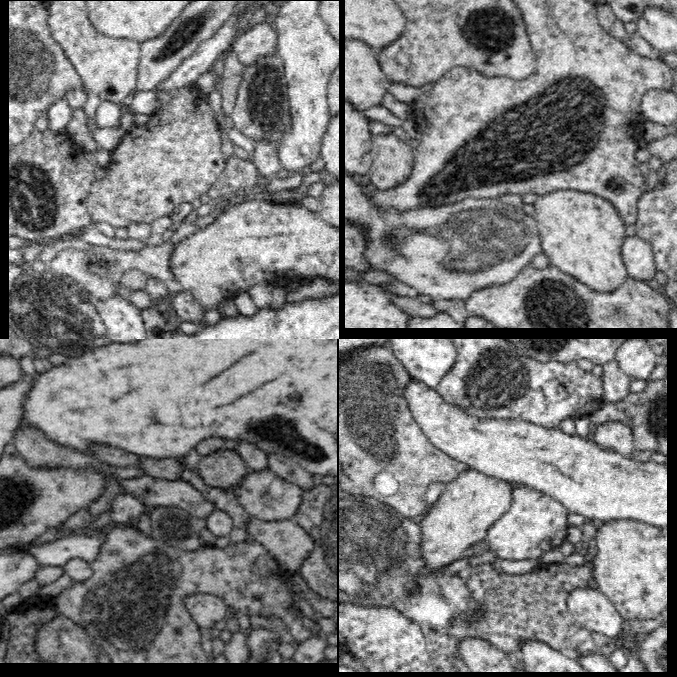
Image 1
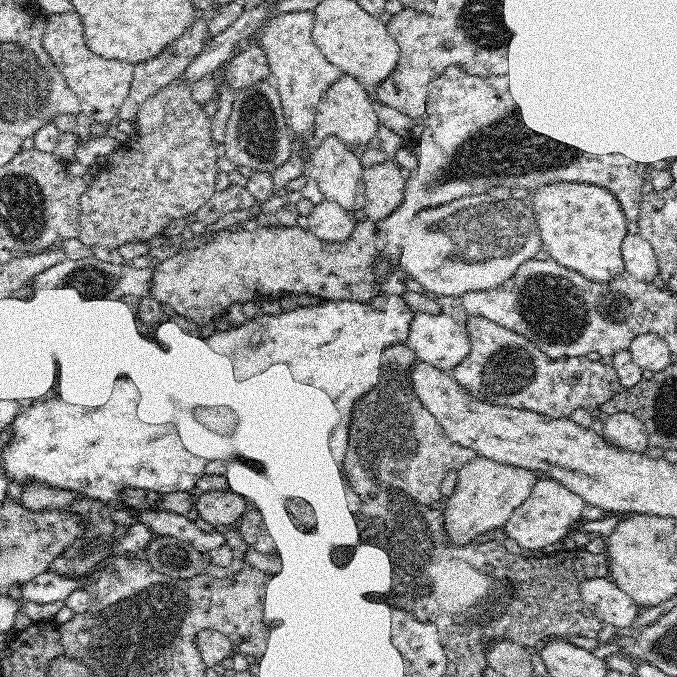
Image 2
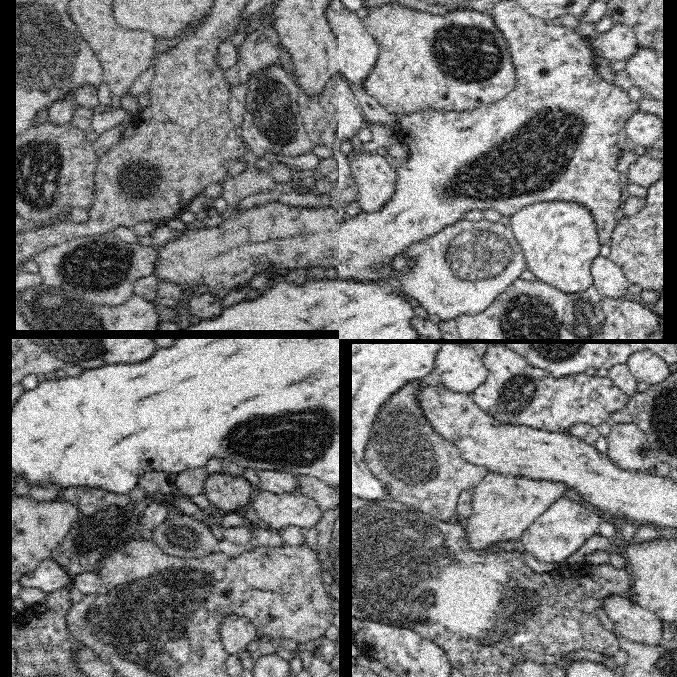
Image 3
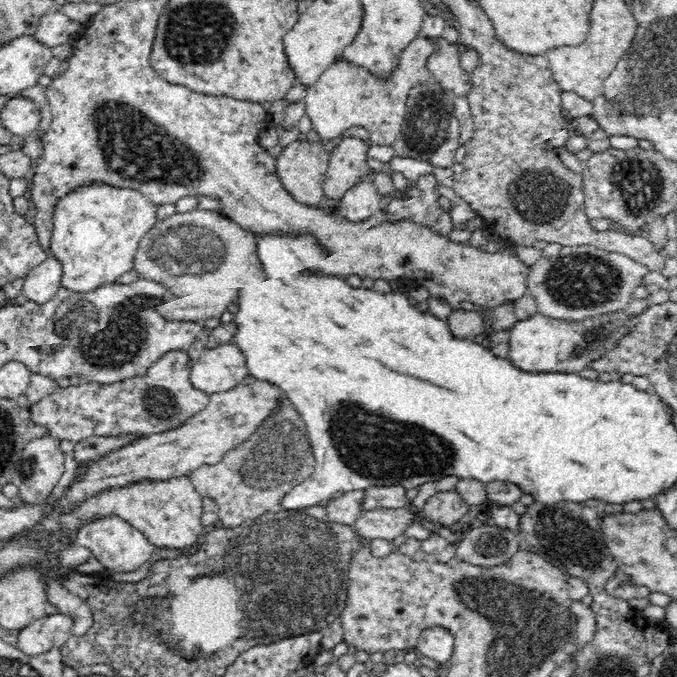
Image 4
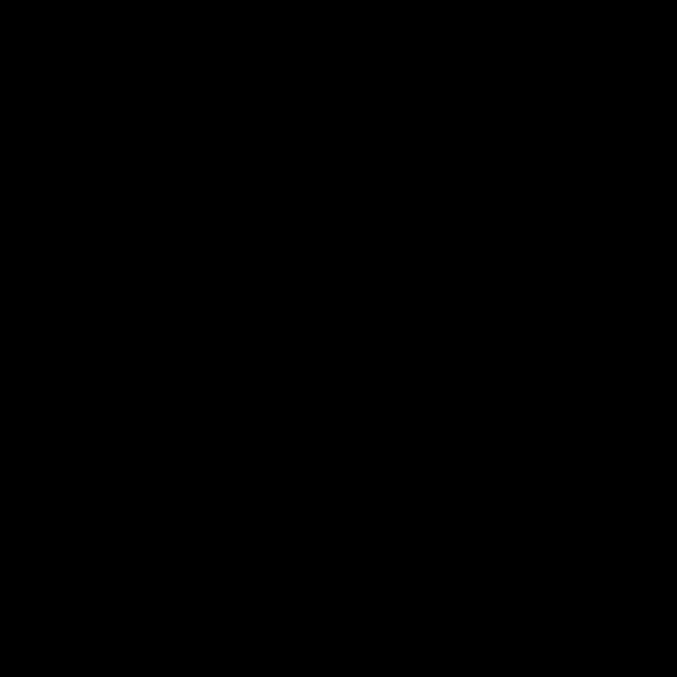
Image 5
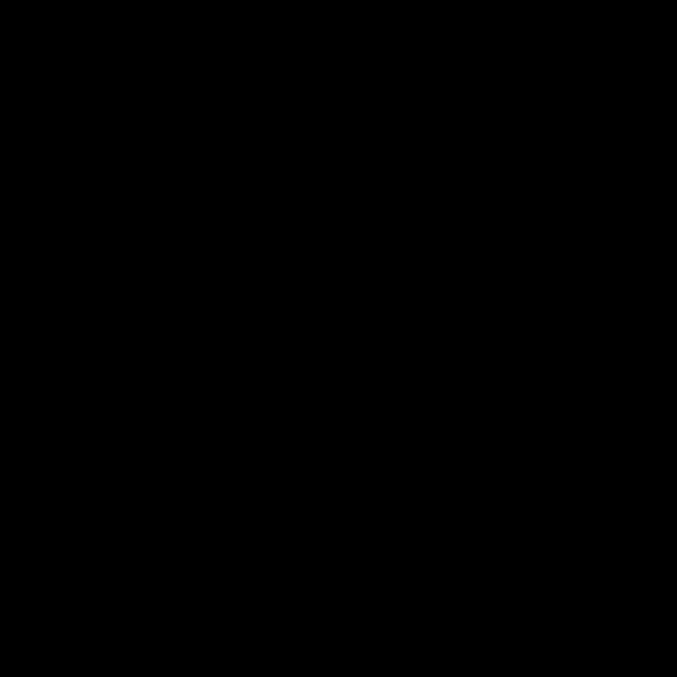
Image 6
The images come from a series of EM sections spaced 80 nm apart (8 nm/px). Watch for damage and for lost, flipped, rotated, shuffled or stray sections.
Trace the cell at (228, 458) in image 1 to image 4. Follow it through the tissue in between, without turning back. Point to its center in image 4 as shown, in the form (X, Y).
(445, 509)

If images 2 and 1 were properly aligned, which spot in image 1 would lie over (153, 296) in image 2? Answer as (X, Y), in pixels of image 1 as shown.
(164, 279)

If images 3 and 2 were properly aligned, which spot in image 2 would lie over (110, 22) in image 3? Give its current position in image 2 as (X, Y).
(91, 57)

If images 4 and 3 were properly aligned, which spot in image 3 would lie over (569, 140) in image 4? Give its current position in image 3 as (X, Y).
(109, 121)

